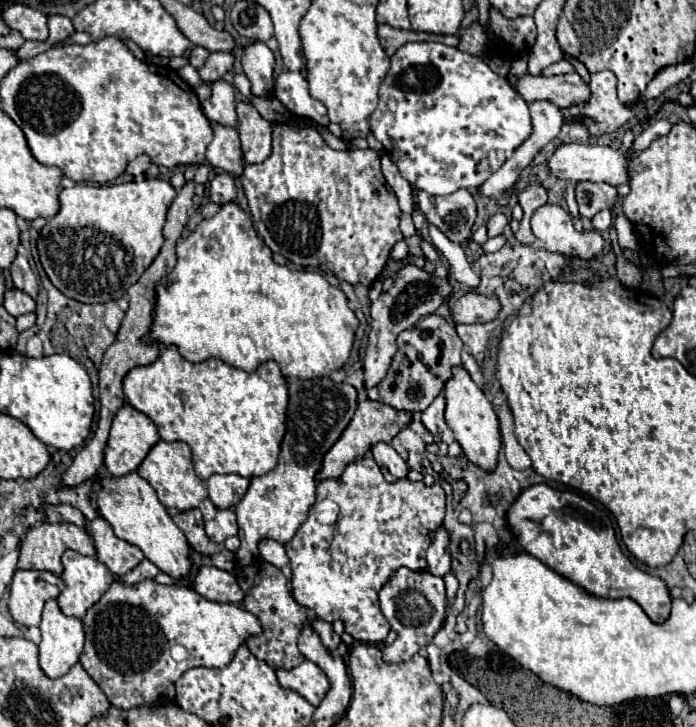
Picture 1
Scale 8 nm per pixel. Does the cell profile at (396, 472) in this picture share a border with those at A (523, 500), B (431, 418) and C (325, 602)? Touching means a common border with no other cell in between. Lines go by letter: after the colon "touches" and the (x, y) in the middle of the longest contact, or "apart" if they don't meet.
A: apart
B: apart
C: touches (382, 472)

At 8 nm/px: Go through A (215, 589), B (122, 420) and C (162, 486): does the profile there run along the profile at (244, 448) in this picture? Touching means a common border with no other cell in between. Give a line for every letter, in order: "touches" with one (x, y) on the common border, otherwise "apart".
A: apart
B: touches (147, 416)
C: touches (191, 455)

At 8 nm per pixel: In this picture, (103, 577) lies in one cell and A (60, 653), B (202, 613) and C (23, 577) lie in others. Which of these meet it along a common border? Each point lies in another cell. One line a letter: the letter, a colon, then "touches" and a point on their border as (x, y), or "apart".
A: touches (65, 613)
B: touches (98, 598)
C: touches (63, 587)

